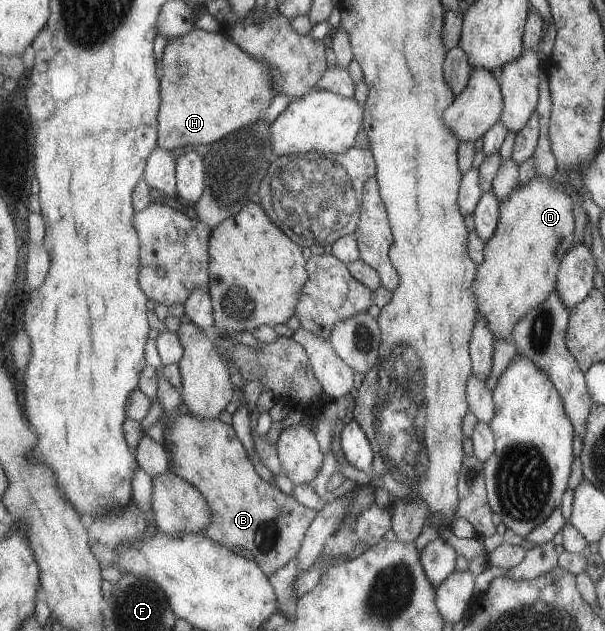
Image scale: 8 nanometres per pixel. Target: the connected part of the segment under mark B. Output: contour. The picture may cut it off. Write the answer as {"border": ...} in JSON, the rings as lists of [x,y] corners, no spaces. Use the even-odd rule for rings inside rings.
{"border":[[[179,414],[170,422],[164,423],[162,438],[164,449],[166,446],[169,469],[194,488],[198,488],[209,505],[210,515],[213,518],[210,519],[210,525],[206,530],[201,531],[205,537],[225,547],[247,549],[267,575],[277,571],[298,553],[302,539],[310,523],[314,521],[317,511],[303,507],[295,501],[295,498],[283,494],[273,483],[266,483],[259,477],[231,424],[221,422],[219,418],[199,419],[193,414]]]}

